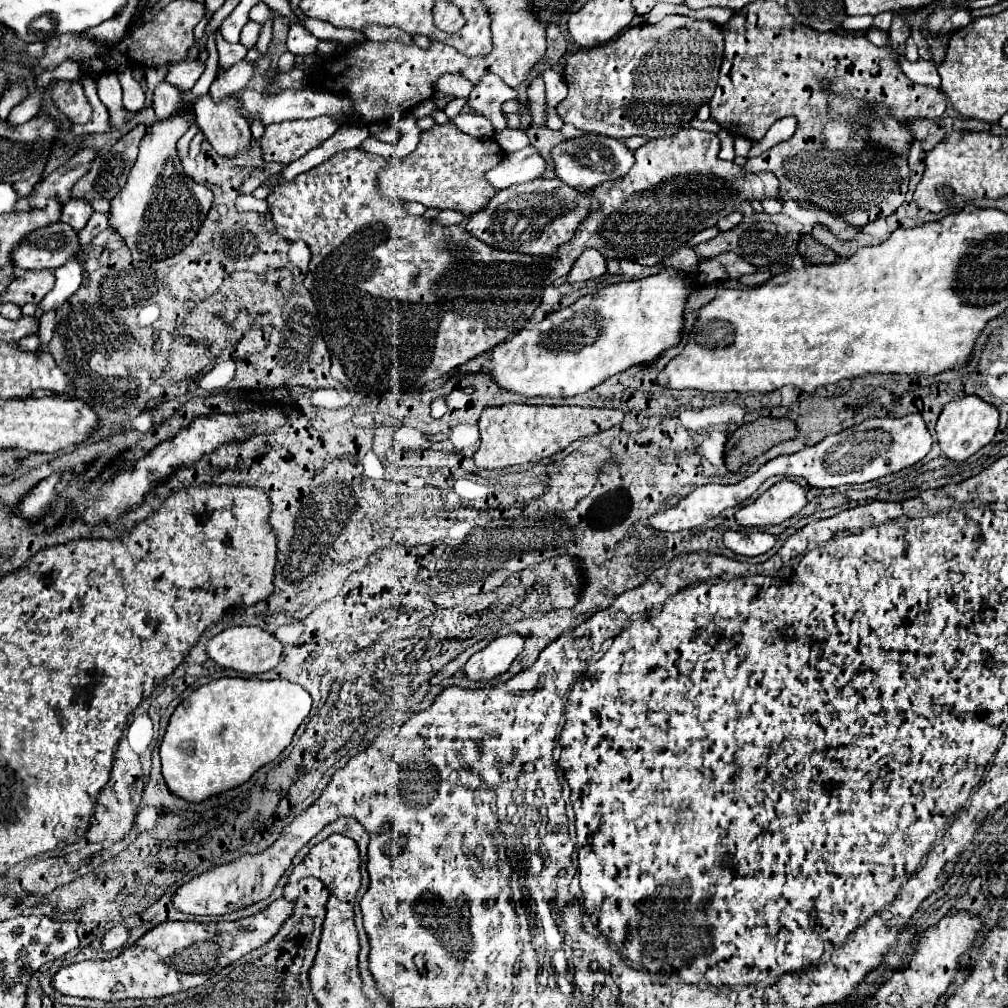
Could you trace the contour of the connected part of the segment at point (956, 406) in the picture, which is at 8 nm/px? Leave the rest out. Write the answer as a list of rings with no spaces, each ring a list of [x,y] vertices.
[[[968,395],[964,399],[956,399],[956,401],[948,403],[942,409],[940,419],[936,423],[936,435],[938,435],[940,449],[942,449],[944,457],[948,457],[952,461],[964,461],[970,455],[974,455],[976,451],[980,451],[984,445],[988,445],[994,439],[996,431],[998,431],[998,409],[992,407],[990,403],[982,401],[976,395]]]

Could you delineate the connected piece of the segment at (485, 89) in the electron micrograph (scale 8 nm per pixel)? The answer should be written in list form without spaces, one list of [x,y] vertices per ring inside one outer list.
[[[486,73],[482,77],[482,83],[474,85],[474,89],[468,97],[468,105],[476,113],[482,113],[484,117],[488,117],[492,121],[495,131],[498,132],[507,127],[503,113],[500,111],[502,103],[510,101],[510,99],[518,99],[518,95],[520,93],[516,89],[508,87],[498,75]]]

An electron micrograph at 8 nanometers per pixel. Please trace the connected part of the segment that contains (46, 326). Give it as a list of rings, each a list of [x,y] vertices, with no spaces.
[[[49,311],[44,313],[40,319],[40,326],[38,334],[40,337],[41,344],[37,349],[38,352],[42,352],[46,349],[49,341],[52,339],[55,329],[56,329],[56,312]]]

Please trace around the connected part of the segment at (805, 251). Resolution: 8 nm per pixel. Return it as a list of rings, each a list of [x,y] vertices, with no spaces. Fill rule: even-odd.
[[[802,235],[800,243],[798,243],[798,249],[800,249],[800,255],[802,255],[806,261],[814,263],[814,265],[834,263],[834,261],[838,259],[838,255],[836,255],[830,247],[818,243],[812,235]]]

